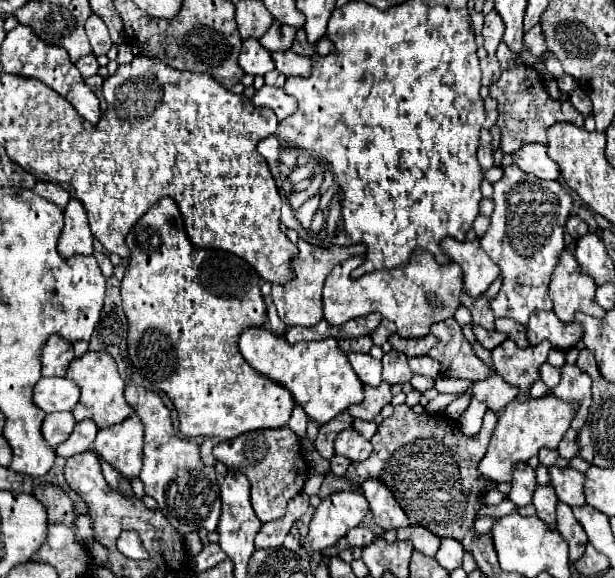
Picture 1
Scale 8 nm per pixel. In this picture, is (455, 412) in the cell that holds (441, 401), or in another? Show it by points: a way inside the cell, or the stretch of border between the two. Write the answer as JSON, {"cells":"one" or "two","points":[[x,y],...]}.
{"cells":"two","points":[[445,413],[446,406],[449,406],[452,402],[454,402],[454,400],[457,400],[462,395],[471,395]]}

